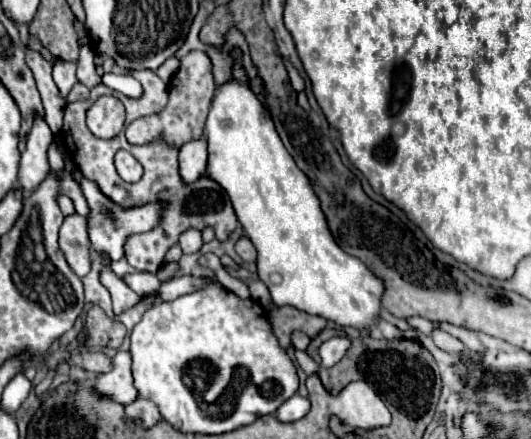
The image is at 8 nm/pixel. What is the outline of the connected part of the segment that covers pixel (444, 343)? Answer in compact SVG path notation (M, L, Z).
M434 329L434 331L430 333L430 337L432 337L432 341L436 343L436 347L440 347L440 349L446 351L446 353L460 353L460 351L464 349L464 345L462 345L458 339L454 339L452 335L448 335L448 333L440 331L440 329Z

